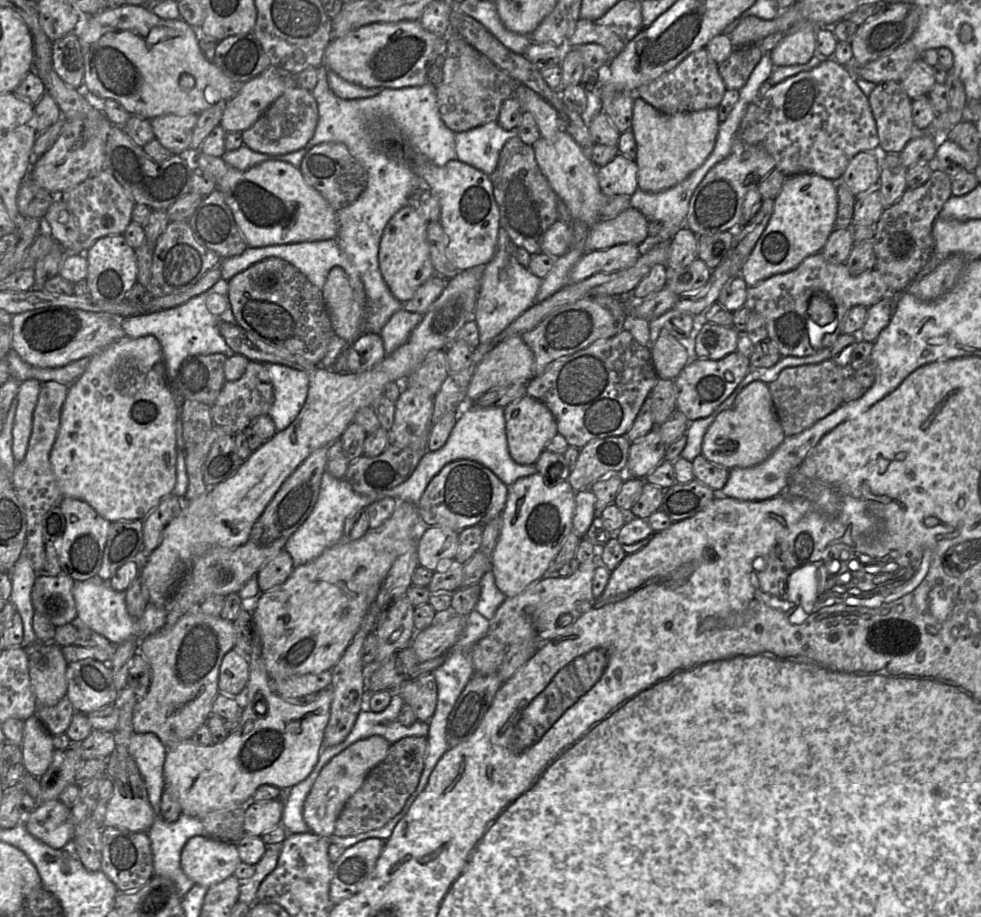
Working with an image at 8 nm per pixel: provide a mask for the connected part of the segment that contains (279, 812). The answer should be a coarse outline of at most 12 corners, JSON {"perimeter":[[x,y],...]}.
{"perimeter":[[279,799],[246,805],[244,832],[261,837],[281,826]]}

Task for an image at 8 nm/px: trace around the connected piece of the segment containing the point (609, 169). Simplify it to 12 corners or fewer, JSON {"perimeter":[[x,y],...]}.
{"perimeter":[[618,153],[597,170],[606,196],[631,197],[638,190],[638,168]]}

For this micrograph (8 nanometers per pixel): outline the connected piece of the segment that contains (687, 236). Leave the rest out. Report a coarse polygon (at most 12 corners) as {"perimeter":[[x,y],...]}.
{"perimeter":[[683,226],[670,241],[668,270],[698,258],[698,236]]}

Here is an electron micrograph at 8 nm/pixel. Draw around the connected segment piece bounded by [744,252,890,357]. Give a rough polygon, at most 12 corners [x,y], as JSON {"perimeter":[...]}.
{"perimeter":[[822,252],[748,287],[744,307],[762,315],[782,356],[810,356],[807,308],[826,292],[837,318],[890,295],[876,269],[858,275]]}

